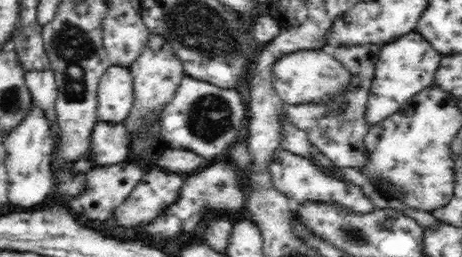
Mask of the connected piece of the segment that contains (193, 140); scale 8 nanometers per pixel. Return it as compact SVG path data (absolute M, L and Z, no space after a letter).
M185 76L158 118L160 143L194 152L206 160L217 158L219 154L225 154L230 144L235 144L237 130L247 122L245 118L248 113L236 89L219 88Z

